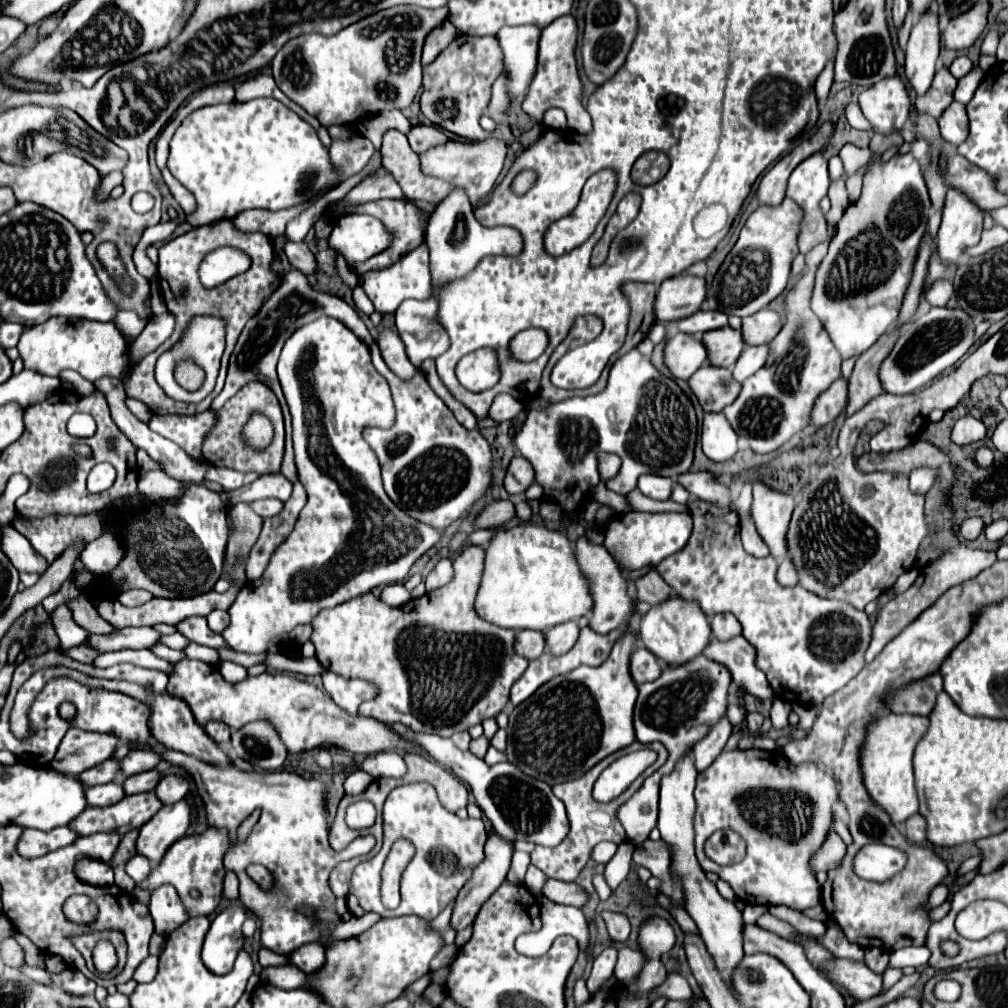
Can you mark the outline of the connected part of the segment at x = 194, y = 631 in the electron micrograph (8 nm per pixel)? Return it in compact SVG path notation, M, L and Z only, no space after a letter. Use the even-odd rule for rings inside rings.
M204 616L186 618L184 622L178 622L176 628L190 642L196 642L196 644L202 644L202 646L210 646L210 648L228 648L230 650L230 646L224 642L224 638L208 628L208 622L206 622Z

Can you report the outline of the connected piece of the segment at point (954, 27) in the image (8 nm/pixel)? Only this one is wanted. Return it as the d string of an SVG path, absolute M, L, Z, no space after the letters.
M978 2L968 14L960 14L960 18L952 18L946 30L942 32L942 42L948 50L964 50L974 44L974 40L986 28L988 2Z

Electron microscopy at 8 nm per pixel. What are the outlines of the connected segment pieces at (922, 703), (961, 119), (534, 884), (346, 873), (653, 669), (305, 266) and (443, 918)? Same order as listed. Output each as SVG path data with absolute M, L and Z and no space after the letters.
M934 674L912 686L904 686L900 694L892 694L894 714L918 714L928 716L936 706L936 696L942 692L942 676Z
M954 102L946 112L944 118L938 120L940 122L940 134L946 142L960 146L964 142L964 138L968 138L970 134L970 122L968 122L968 114L966 108L958 102Z
M528 866L528 872L526 872L526 880L524 880L524 886L530 890L530 892L534 892L536 896L540 896L542 894L542 886L544 886L544 882L546 882L546 874L542 872L542 870L538 870L536 866Z
M354 858L354 860L346 860L346 862L340 862L332 874L330 874L330 888L334 892L334 896L338 898L344 898L346 896L346 886L348 886L348 880L350 880L350 874L354 870L356 864L360 864L364 858Z
M644 646L636 648L636 654L632 654L632 676L636 678L636 684L652 682L662 674L660 660L646 650Z
M286 240L284 242L284 254L290 258L290 264L292 268L308 274L308 272L314 272L316 268L316 260L314 260L314 254L310 252L308 244L306 242L292 242L292 240Z
M455 901L450 902L448 906L446 906L446 910L442 910L442 914L436 918L436 920L432 920L432 928L434 930L438 930L438 932L446 932L448 930L448 926L450 926L450 916L452 916L452 908L454 908Z

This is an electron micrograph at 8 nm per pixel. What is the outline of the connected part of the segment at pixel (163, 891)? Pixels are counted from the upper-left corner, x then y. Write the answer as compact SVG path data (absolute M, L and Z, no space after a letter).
M162 886L160 890L156 890L156 894L152 894L150 898L148 908L154 920L156 932L160 936L172 934L176 928L180 928L190 918L174 886Z

